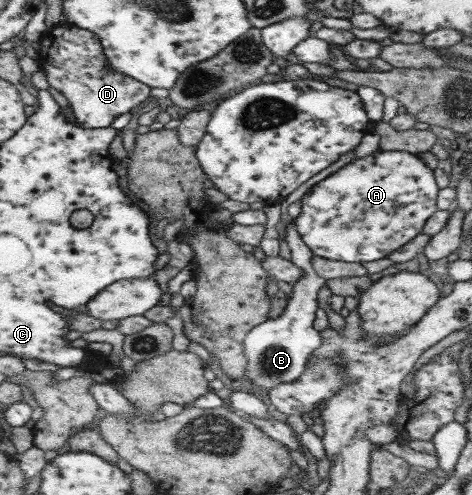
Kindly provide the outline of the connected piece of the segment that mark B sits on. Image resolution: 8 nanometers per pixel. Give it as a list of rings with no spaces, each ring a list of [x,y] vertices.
[[[292,222],[287,226],[285,240],[291,248],[291,260],[301,267],[303,274],[301,280],[293,285],[293,292],[287,298],[287,306],[281,315],[266,320],[249,332],[245,340],[245,353],[249,356],[249,372],[245,378],[252,382],[255,388],[265,390],[265,394],[283,383],[295,383],[305,373],[309,358],[325,344],[319,330],[313,328],[315,312],[319,308],[317,298],[321,288],[326,286],[328,279],[323,278],[314,267],[313,259],[316,255],[309,245],[302,239],[296,224]]]

